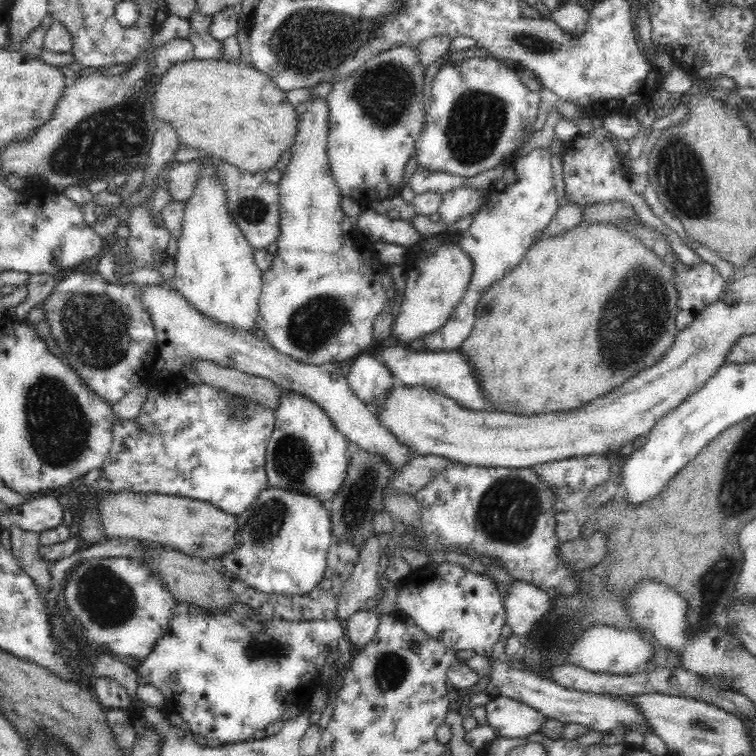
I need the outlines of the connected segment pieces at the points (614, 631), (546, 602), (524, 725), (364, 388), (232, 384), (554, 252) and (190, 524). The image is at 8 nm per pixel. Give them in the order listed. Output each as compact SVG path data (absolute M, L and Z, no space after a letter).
M592 626L586 628L569 649L567 663L589 670L590 672L607 672L620 676L650 671L651 658L653 657L652 644L645 640L640 632L634 629L618 629L614 626Z
M514 581L503 598L507 625L524 640L554 606L554 598L528 582Z
M500 695L485 706L487 724L492 726L497 737L519 739L541 730L546 718L524 704Z
M364 351L353 358L345 376L352 392L364 403L377 405L397 383L390 369Z
M190 359L184 365L188 370L196 372L201 383L272 409L275 420L275 410L283 391L270 380L250 376L235 368L226 368L212 361Z
M582 220L564 234L558 234L554 238L540 238L510 272L482 293L476 305L474 326L457 350L462 351L470 361L470 365L474 367L484 395L490 399L490 403L494 403L494 411L530 416L538 412L554 413L583 407L591 400L608 394L624 381L634 378L638 372L656 364L656 361L660 360L672 346L678 332L675 325L678 291L674 285L674 276L676 276L674 267L666 265L654 251L646 249L646 246L631 232L617 230L614 225L607 222L588 223Z
M122 490L104 496L104 500L98 504L98 511L108 538L150 541L164 547L173 547L176 551L202 560L212 556L225 556L238 548L236 534L242 518L201 500Z

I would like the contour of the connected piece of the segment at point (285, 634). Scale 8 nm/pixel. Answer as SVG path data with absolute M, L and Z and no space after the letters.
M242 603L234 604L228 610L209 610L203 606L191 606L190 604L176 604L174 616L170 620L169 629L162 635L162 638L156 642L154 650L148 657L144 658L136 668L136 680L139 683L153 684L162 693L165 698L166 711L177 713L184 719L184 728L192 731L194 734L206 736L210 743L219 742L219 744L237 743L253 740L256 730L265 730L269 724L275 720L281 719L281 715L286 712L288 706L296 706L300 710L306 710L309 706L310 696L322 687L321 672L324 666L330 665L330 656L332 652L338 651L338 640L344 636L343 621L336 620L296 620L294 622L285 622L280 618L276 620L264 619L258 612Z

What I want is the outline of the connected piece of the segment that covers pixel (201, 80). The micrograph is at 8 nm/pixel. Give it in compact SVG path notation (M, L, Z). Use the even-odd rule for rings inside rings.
M196 58L186 60L186 62L176 62L176 64L172 64L172 66L168 68L168 72L164 72L160 84L156 86L153 104L157 123L162 124L162 122L166 122L167 124L172 124L173 128L177 131L179 142L183 147L204 150L204 152L220 162L225 161L236 169L251 174L257 174L258 172L266 173L268 170L275 168L276 163L282 156L282 152L295 144L295 135L297 134L297 127L299 126L298 114L296 113L295 108L287 100L287 93L280 90L280 88L276 86L276 83L274 83L266 73L260 72L250 64L247 65L244 62L220 62L216 59L200 60Z

